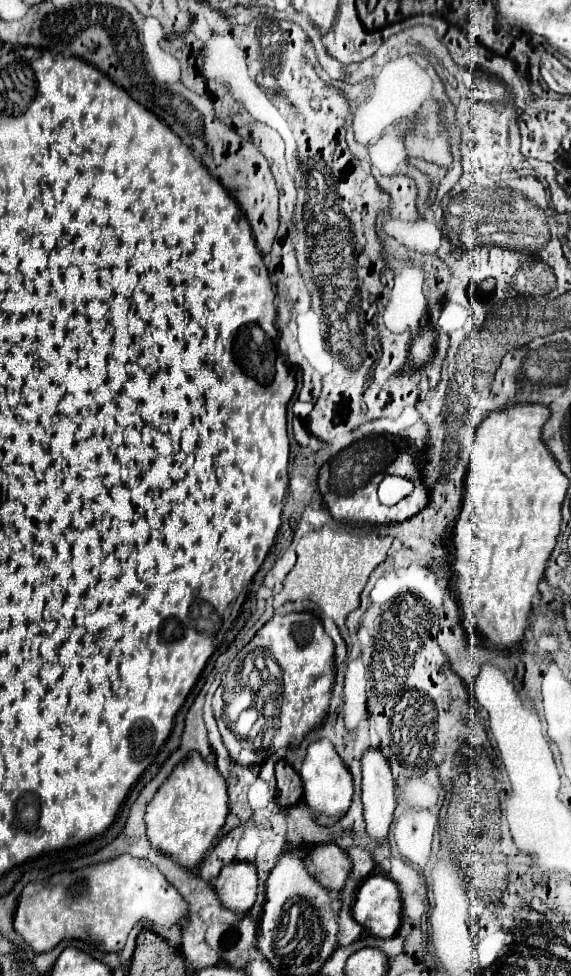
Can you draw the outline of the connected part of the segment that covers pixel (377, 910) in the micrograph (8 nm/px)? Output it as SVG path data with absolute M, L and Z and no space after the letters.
M382 874L364 880L356 894L354 918L378 938L396 936L402 920L402 900L396 882Z

